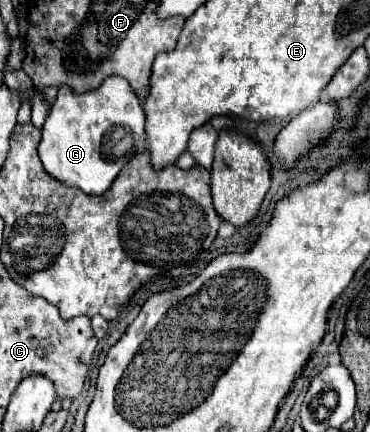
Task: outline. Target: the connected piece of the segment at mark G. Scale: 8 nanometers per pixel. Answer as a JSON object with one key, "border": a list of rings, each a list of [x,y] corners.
{"border":[[[110,76],[100,88],[84,94],[76,94],[72,88],[60,88],[42,126],[38,156],[44,170],[56,180],[76,186],[86,194],[100,196],[112,186],[124,164],[144,150],[144,108],[124,78]]]}

